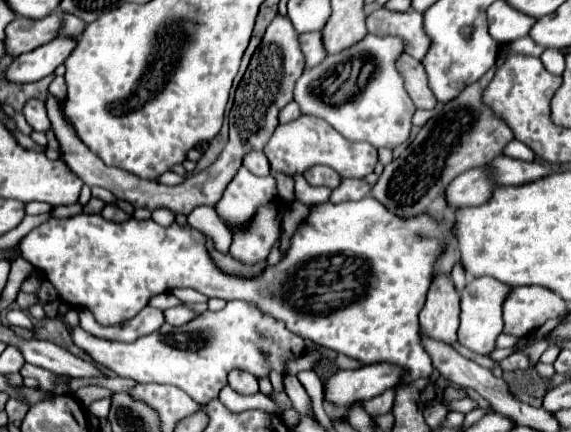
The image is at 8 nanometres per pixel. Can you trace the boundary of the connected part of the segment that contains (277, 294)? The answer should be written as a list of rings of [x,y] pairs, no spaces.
[[[364,197],[360,201],[326,201],[312,205],[308,221],[302,221],[290,237],[290,247],[282,259],[276,265],[266,265],[266,269],[256,277],[240,277],[222,271],[206,251],[206,237],[190,225],[178,225],[174,221],[170,227],[162,227],[152,219],[138,221],[134,217],[124,223],[114,223],[106,221],[102,215],[88,213],[78,213],[68,219],[50,217],[46,223],[22,237],[22,257],[54,285],[58,297],[66,301],[66,305],[92,311],[100,325],[124,323],[126,319],[138,315],[138,311],[142,311],[154,295],[190,287],[206,297],[218,297],[224,301],[242,299],[246,303],[254,303],[262,313],[284,321],[292,333],[352,357],[362,365],[394,363],[404,369],[400,385],[406,385],[418,377],[432,375],[430,355],[422,345],[418,329],[418,313],[426,301],[436,255],[450,239],[450,215],[442,223],[436,223],[428,215],[400,219],[386,211],[386,207],[382,207],[382,203],[374,197]]]

